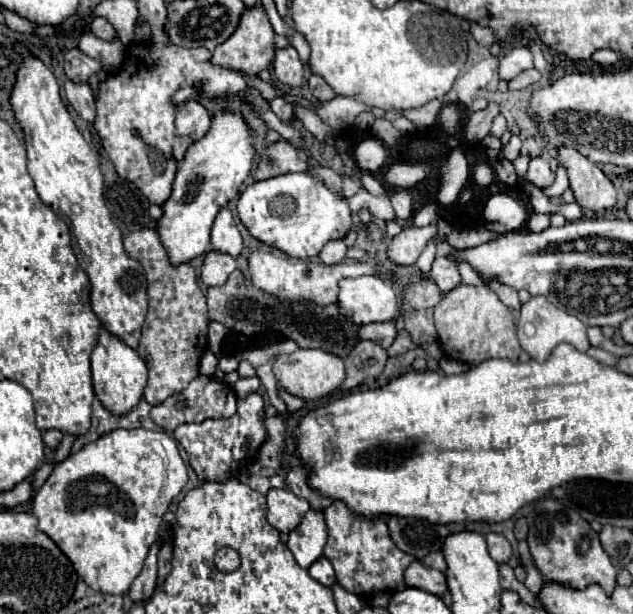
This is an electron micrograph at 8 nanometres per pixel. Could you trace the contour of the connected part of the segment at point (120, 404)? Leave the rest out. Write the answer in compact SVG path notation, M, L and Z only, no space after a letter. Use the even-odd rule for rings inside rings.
M101 325L101 329L99 329L99 339L91 353L91 371L93 371L93 389L99 397L99 401L109 411L121 415L121 413L129 411L131 407L135 407L139 403L139 399L143 397L143 389L145 389L145 381L147 381L145 361L123 339L109 333L105 329L105 325Z

